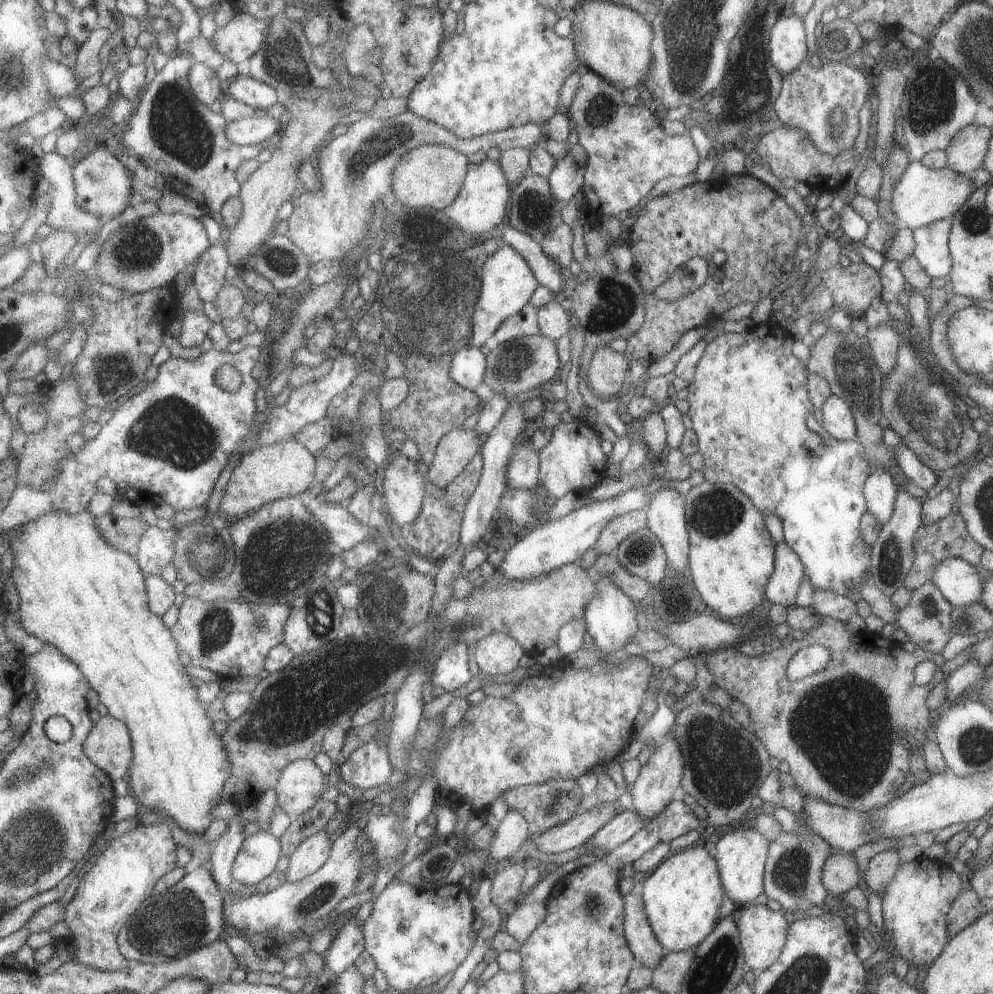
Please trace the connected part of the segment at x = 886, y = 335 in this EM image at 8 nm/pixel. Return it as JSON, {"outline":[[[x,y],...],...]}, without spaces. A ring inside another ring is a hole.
{"outline":[[[889,322],[887,326],[877,326],[877,328],[871,328],[867,332],[867,344],[869,344],[871,360],[879,368],[883,380],[893,370],[895,360],[897,360],[897,350],[901,346],[899,334],[891,326],[893,324]]]}

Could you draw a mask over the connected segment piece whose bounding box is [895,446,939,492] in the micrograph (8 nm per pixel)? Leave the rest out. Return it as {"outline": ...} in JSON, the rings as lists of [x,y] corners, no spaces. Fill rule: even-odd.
{"outline":[[[907,446],[895,448],[895,460],[897,460],[899,472],[907,478],[907,482],[915,484],[917,488],[921,488],[921,490],[925,490],[925,492],[929,492],[929,490],[935,486],[939,474],[933,472],[929,466],[925,466],[925,464],[915,456],[915,452],[911,452]]]}

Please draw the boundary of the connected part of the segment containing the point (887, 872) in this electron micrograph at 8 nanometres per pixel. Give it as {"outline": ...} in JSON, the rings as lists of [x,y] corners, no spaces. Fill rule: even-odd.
{"outline":[[[883,850],[879,854],[875,854],[867,866],[865,866],[865,882],[869,886],[869,890],[877,896],[883,894],[885,886],[891,882],[891,878],[897,874],[899,864],[897,864],[897,852],[893,850]]]}

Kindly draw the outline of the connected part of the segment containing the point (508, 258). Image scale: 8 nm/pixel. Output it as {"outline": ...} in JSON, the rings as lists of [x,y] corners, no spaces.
{"outline":[[[503,244],[491,256],[491,260],[487,260],[487,264],[483,266],[483,286],[481,286],[483,292],[481,292],[479,304],[475,308],[471,346],[483,348],[483,344],[487,344],[491,340],[491,336],[495,336],[495,332],[499,332],[499,328],[511,316],[517,316],[519,312],[523,312],[523,308],[527,308],[527,304],[531,304],[531,298],[535,296],[539,286],[541,286],[541,282],[535,276],[535,270],[531,268],[531,264],[515,248]]]}

